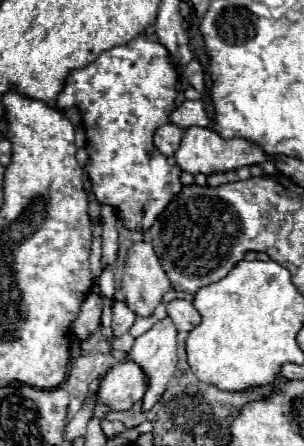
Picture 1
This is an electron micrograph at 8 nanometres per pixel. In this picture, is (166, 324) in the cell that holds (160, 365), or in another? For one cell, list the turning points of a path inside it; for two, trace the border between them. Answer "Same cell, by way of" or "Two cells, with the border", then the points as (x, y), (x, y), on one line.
Same cell, by way of (170, 346)

